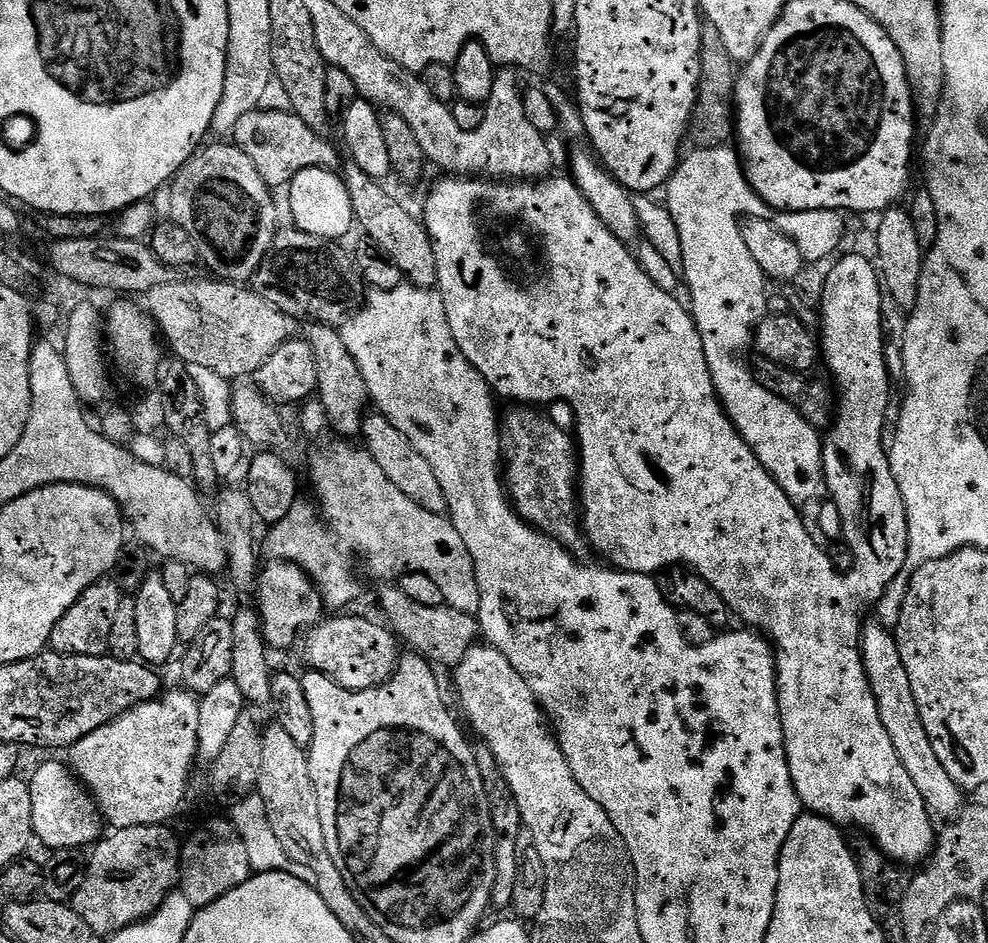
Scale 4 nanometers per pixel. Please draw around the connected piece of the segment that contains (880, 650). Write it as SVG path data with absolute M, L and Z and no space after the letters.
M865 623L860 629L860 656L864 660L864 673L876 699L882 726L886 726L886 734L890 734L890 742L894 742L894 750L898 750L898 758L902 758L902 766L906 766L906 774L910 774L914 786L918 786L918 794L922 794L926 807L937 817L940 815L948 816L944 818L955 818L965 807L965 793L954 782L954 778L950 778L950 774L946 774L946 766L942 766L942 762L938 762L938 754L934 754L934 746L930 746L930 738L926 738L926 726L922 726L918 702L914 698L914 690L910 690L910 674L906 674L906 666L902 662L902 654L896 645L895 635L883 624L871 623Z

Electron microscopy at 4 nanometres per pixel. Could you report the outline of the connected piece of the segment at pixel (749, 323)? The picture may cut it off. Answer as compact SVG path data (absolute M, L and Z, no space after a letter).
M725 146L722 148L696 148L688 157L681 159L677 163L675 170L672 172L672 177L666 185L666 193L668 192L668 200L666 199L666 207L670 215L673 216L674 224L678 228L678 235L682 244L682 262L684 263L684 272L682 275L683 283L688 284L688 296L692 299L690 303L690 311L692 313L692 321L696 323L698 334L702 338L702 346L706 354L706 366L710 366L710 378L716 387L716 396L720 400L720 405L724 407L724 413L732 420L732 425L740 432L740 436L750 446L750 450L754 450L754 454L758 458L758 462L762 462L762 466L766 466L766 470L774 478L774 482L778 482L778 486L782 486L784 493L792 499L793 504L804 506L807 500L812 500L816 496L816 491L822 488L823 470L823 447L822 436L817 429L811 428L804 419L800 417L794 410L794 406L790 406L786 402L782 402L782 398L778 398L778 394L770 394L770 390L766 390L762 386L758 386L758 382L752 378L751 367L747 363L744 364L736 357L736 352L744 352L754 340L754 333L757 324L764 319L768 308L768 296L764 293L764 283L766 277L764 272L759 268L758 262L751 257L750 250L747 249L746 242L743 241L741 232L742 218L747 217L767 217L770 209L768 203L762 199L759 194L754 191L752 185L749 184L745 169L742 167L742 160L735 151L731 152L731 147Z

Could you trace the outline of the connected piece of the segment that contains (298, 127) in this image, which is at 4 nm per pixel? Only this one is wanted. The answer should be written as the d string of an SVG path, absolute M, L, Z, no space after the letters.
M257 110L246 114L246 118L238 121L238 126L231 132L231 139L237 148L254 162L254 170L273 190L287 189L293 178L302 170L326 168L336 170L341 167L342 160L332 153L330 145L324 141L321 133L315 132L292 111L265 112Z

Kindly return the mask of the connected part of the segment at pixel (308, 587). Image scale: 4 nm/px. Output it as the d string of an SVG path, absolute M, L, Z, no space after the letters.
M272 562L263 569L258 580L260 608L258 615L264 629L264 643L269 649L297 647L302 633L319 624L325 615L324 601L320 592L301 568L296 564Z

